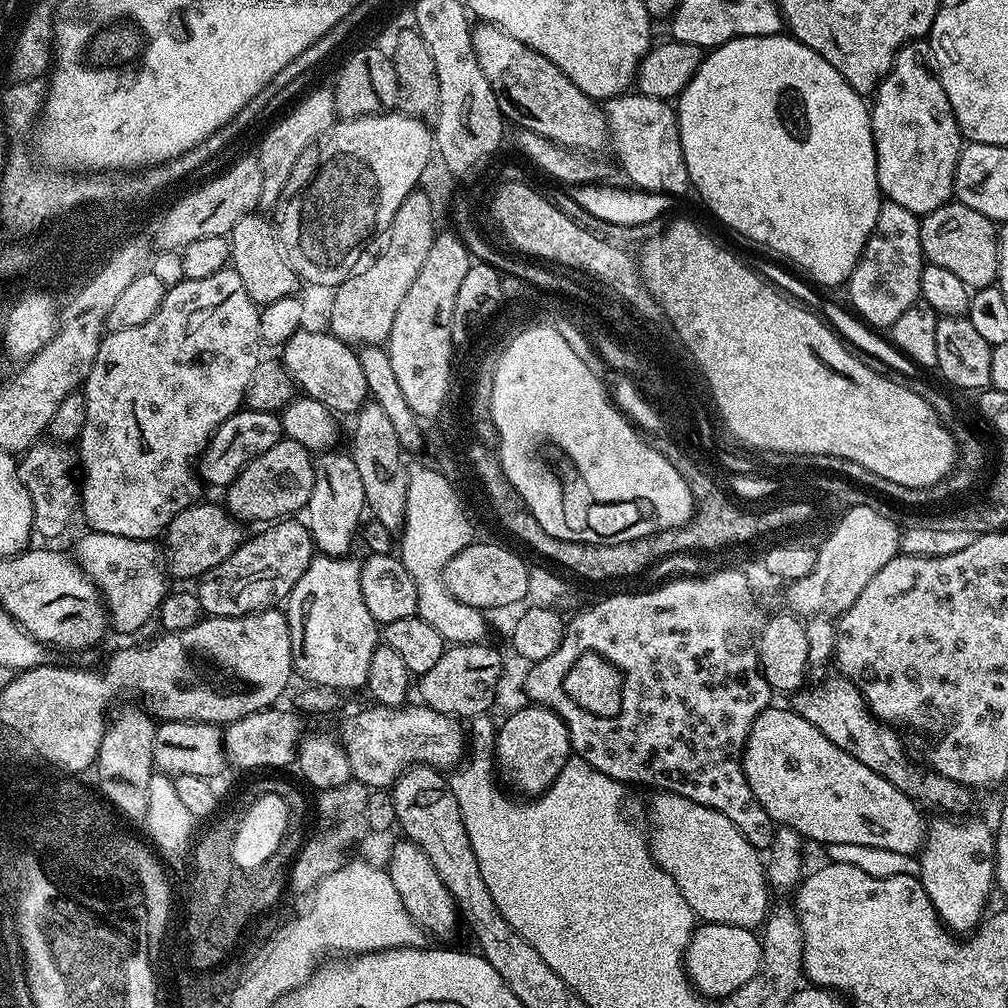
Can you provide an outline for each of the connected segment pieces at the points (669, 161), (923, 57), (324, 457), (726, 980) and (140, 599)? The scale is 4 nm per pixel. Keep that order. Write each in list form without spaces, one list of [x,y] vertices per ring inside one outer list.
[[[613,98],[606,104],[610,144],[613,149],[616,147],[625,174],[637,189],[683,197],[683,192],[689,191],[690,185],[675,107],[658,98],[628,99]]]
[[[927,39],[909,40],[898,50],[886,78],[871,97],[870,115],[881,193],[919,218],[949,203],[954,196],[954,170],[958,166],[962,137],[950,98],[946,90],[942,90],[939,76],[930,67],[930,44]]]
[[[325,450],[315,457],[314,490],[306,509],[306,523],[315,551],[326,556],[342,556],[349,551],[352,539],[357,539],[362,528],[360,515],[366,512],[358,466],[354,466],[354,458],[347,451],[336,451]]]
[[[701,923],[692,933],[686,957],[688,979],[691,980],[692,987],[701,996],[723,998],[734,994],[738,986],[746,986],[746,982],[750,982],[750,978],[754,978],[760,969],[760,941],[761,937],[750,928]]]
[[[91,530],[85,533],[76,544],[74,556],[103,596],[111,627],[120,632],[138,631],[151,616],[153,619],[159,613],[160,604],[170,591],[161,549],[151,540],[118,538],[118,534]]]

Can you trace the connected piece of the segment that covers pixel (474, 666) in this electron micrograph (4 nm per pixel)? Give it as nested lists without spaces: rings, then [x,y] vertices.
[[[488,642],[478,644],[453,644],[445,647],[442,658],[431,670],[419,677],[419,699],[428,707],[457,718],[475,718],[485,715],[496,700],[496,687],[500,684],[500,652]]]

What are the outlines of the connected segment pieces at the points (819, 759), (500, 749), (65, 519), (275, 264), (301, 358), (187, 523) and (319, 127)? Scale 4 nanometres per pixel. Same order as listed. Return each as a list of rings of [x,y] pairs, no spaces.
[[[769,706],[758,716],[744,748],[746,782],[750,782],[750,790],[754,798],[758,798],[762,810],[766,810],[777,825],[792,828],[805,841],[817,840],[821,846],[853,844],[916,856],[926,839],[926,819],[920,813],[921,805],[864,766],[858,758],[839,749],[822,730],[816,729],[791,707],[776,707]]]
[[[539,706],[527,707],[510,713],[505,718],[504,725],[499,725],[494,759],[499,775],[505,781],[508,779],[520,791],[517,793],[543,794],[556,781],[562,766],[566,766],[566,762],[573,755],[574,745],[568,737],[567,726],[554,710]]]
[[[44,438],[32,445],[27,452],[19,457],[20,477],[26,490],[32,495],[32,527],[35,535],[45,536],[45,541],[56,542],[60,535],[72,524],[72,515],[78,512],[78,456],[72,452],[67,443],[59,443],[52,438]]]
[[[249,214],[232,227],[230,243],[232,255],[231,267],[236,269],[238,278],[242,278],[242,286],[246,286],[246,294],[250,294],[257,306],[270,302],[278,302],[278,298],[286,298],[297,291],[298,277],[296,271],[288,265],[281,247],[280,238],[276,234],[273,221],[261,214]]]
[[[301,330],[289,336],[282,345],[282,363],[292,376],[299,391],[331,408],[333,413],[354,414],[369,399],[366,374],[358,362],[353,345],[343,344],[331,331],[307,332]]]
[[[197,502],[182,510],[182,514],[178,514],[174,522],[170,522],[167,532],[162,536],[167,571],[180,580],[195,581],[204,573],[214,570],[214,566],[226,562],[226,558],[230,558],[230,554],[234,554],[246,539],[245,525],[223,503],[204,503]]]
[[[331,87],[316,88],[301,104],[294,105],[292,112],[286,113],[265,134],[264,141],[260,144],[260,152],[258,151],[258,159],[264,171],[262,174],[262,194],[260,195],[261,205],[272,204],[276,199],[279,201],[285,195],[284,187],[287,186],[288,179],[291,178],[292,171],[295,170],[296,163],[300,160],[300,155],[316,139],[319,141],[321,137],[331,132],[337,120],[335,91]]]

